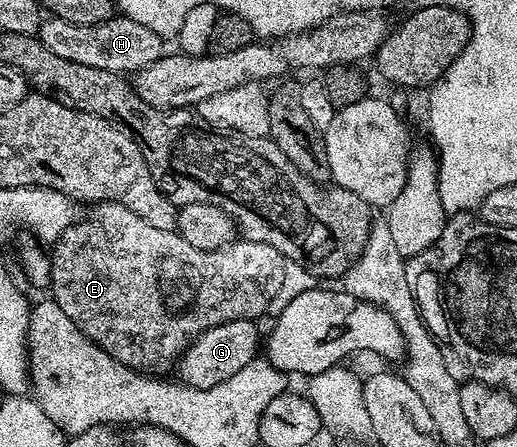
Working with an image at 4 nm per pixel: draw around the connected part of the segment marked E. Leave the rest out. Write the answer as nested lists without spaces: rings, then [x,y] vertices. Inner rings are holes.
[[[99,202],[93,207],[94,214],[79,217],[70,227],[58,238],[52,248],[50,258],[50,284],[48,287],[52,299],[64,310],[65,315],[73,323],[77,324],[80,331],[86,333],[100,349],[111,354],[120,364],[130,366],[131,369],[141,372],[162,372],[169,362],[177,363],[182,353],[192,344],[192,340],[200,337],[208,328],[216,328],[216,324],[231,322],[237,318],[248,318],[251,320],[261,319],[261,314],[271,309],[276,292],[280,292],[280,284],[284,284],[284,268],[287,259],[283,251],[277,250],[277,245],[266,242],[241,242],[235,240],[229,246],[221,246],[219,250],[201,250],[192,248],[188,240],[184,240],[174,230],[161,230],[152,228],[148,220],[140,220],[136,212],[124,208],[119,202]]]

